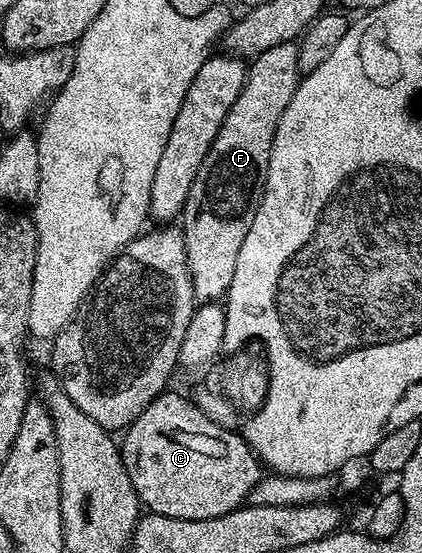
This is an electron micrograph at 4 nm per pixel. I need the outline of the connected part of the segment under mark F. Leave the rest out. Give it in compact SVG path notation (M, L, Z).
M286 42L250 59L241 96L233 100L229 116L225 116L217 136L213 136L213 144L209 144L209 152L205 152L205 160L201 160L201 168L197 168L197 180L189 188L189 200L185 200L181 215L185 256L196 303L219 302L233 284L237 255L241 244L245 244L245 236L249 236L253 216L263 198L273 136L281 112L289 108L289 100L293 100L293 92L299 86L298 55L298 45Z

